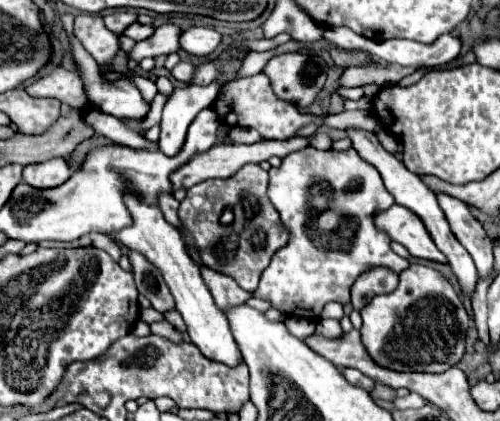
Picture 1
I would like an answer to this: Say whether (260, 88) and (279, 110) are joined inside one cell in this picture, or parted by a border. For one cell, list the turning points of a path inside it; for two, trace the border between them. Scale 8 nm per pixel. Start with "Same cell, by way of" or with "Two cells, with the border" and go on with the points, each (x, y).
Same cell, by way of (271, 99)

